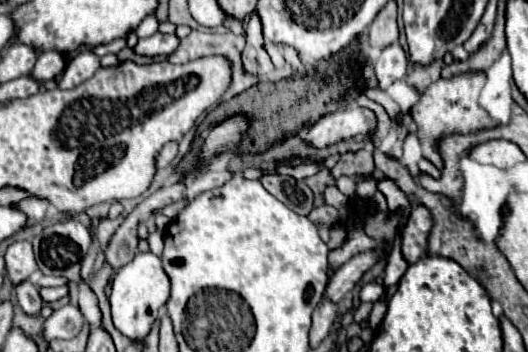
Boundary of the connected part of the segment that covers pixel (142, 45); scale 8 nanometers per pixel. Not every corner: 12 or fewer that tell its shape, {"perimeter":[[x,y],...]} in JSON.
{"perimeter":[[157,31],[139,39],[135,51],[147,57],[167,57],[179,47],[175,33]]}

